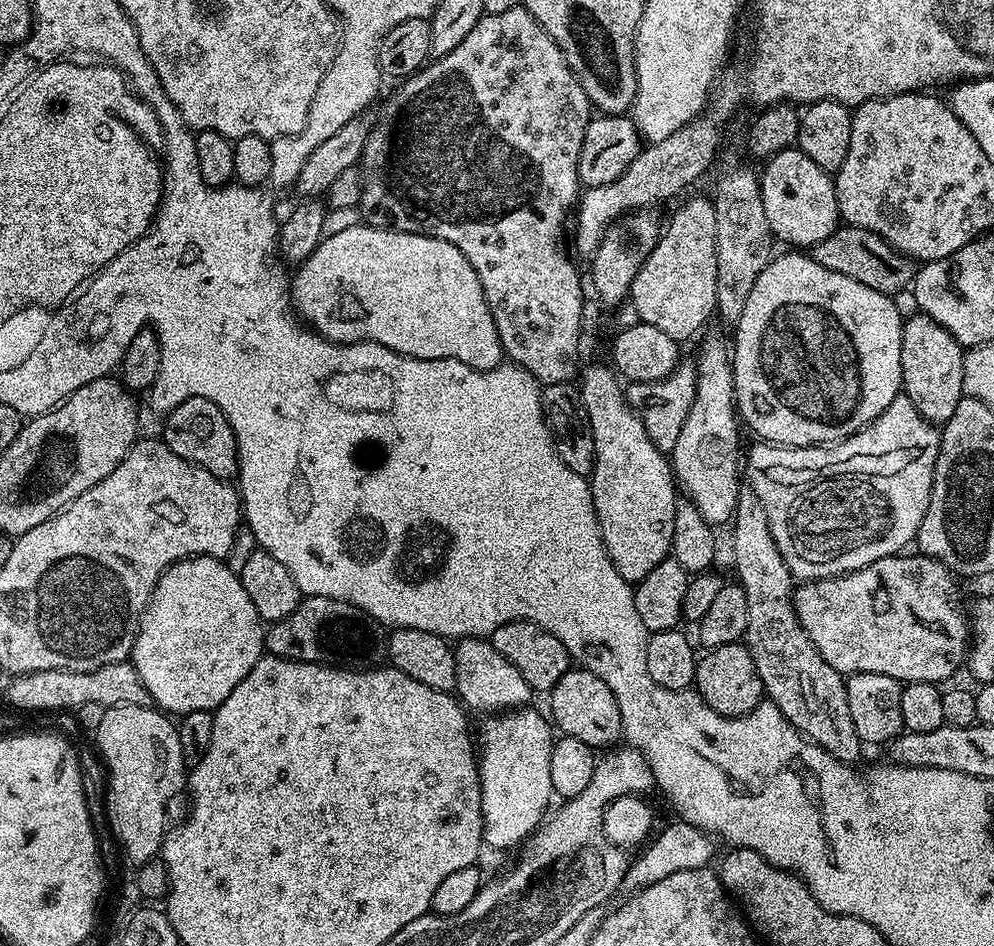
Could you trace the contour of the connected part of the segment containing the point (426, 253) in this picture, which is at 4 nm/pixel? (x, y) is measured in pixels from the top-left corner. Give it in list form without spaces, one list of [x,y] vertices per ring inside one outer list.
[[[367,222],[359,223],[352,224],[349,228],[340,228],[337,232],[329,231],[304,263],[295,269],[296,276],[294,272],[290,280],[290,299],[295,315],[316,335],[335,344],[361,344],[363,340],[369,340],[394,350],[399,356],[409,356],[415,360],[457,360],[480,372],[499,368],[505,359],[504,347],[498,338],[498,328],[494,326],[494,318],[490,314],[486,294],[482,294],[482,282],[478,282],[478,274],[474,266],[470,266],[462,250],[458,250],[458,246],[442,238],[423,236],[413,232],[398,232],[395,228],[378,228]]]

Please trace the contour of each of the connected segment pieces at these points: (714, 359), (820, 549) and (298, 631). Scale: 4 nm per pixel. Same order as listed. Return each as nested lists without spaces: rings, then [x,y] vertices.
[[[708,336],[694,357],[696,389],[694,406],[686,414],[686,423],[678,433],[678,443],[670,454],[676,483],[692,501],[706,523],[719,526],[736,515],[736,503],[742,487],[742,448],[736,407],[736,383],[732,373],[732,348],[720,336]]]
[[[901,394],[894,398],[894,402],[890,402],[890,406],[875,422],[866,425],[862,431],[856,432],[853,436],[836,441],[835,444],[811,448],[787,448],[784,444],[756,442],[756,445],[746,452],[746,480],[754,490],[754,494],[758,494],[758,502],[762,502],[762,510],[766,510],[768,528],[793,577],[800,582],[824,580],[828,576],[845,576],[848,572],[856,572],[887,556],[903,553],[907,549],[904,547],[915,541],[918,530],[922,526],[922,518],[926,514],[926,506],[930,502],[932,475],[939,453],[940,432],[937,425],[924,418],[914,406],[914,402],[910,402],[908,396]]]
[[[304,596],[300,605],[290,615],[267,625],[264,646],[273,656],[281,656],[287,660],[301,660],[307,664],[331,662],[336,666],[376,666],[386,656],[386,632],[371,616],[360,608],[353,608],[351,604],[334,598]]]

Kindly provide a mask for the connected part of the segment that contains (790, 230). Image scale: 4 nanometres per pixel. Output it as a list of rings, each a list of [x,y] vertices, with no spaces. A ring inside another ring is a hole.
[[[799,146],[787,148],[771,156],[769,160],[763,161],[762,168],[764,173],[761,171],[758,176],[762,206],[766,210],[766,222],[777,241],[785,240],[788,246],[811,246],[830,238],[830,234],[834,234],[834,230],[841,227],[842,217],[836,197],[835,179],[824,172],[818,162],[810,162],[810,158],[806,158]]]

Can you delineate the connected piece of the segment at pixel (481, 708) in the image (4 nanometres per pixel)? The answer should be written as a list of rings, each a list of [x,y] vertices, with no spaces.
[[[478,636],[463,637],[455,645],[456,653],[456,691],[465,709],[473,708],[483,714],[503,714],[509,710],[525,707],[533,699],[532,687],[518,674],[515,666],[510,666],[498,650],[494,650],[491,639]]]

